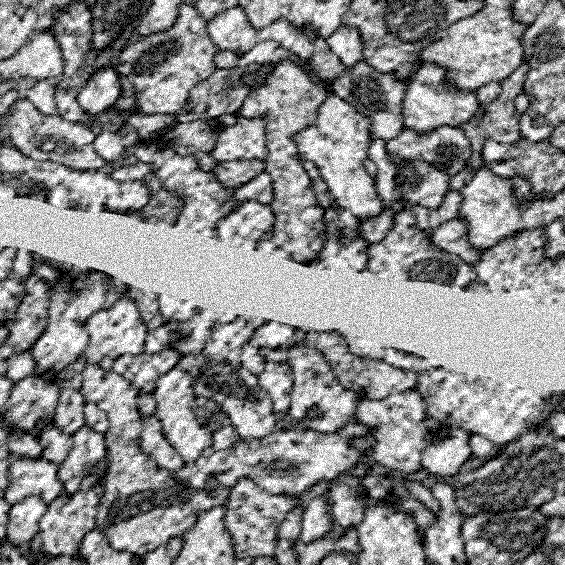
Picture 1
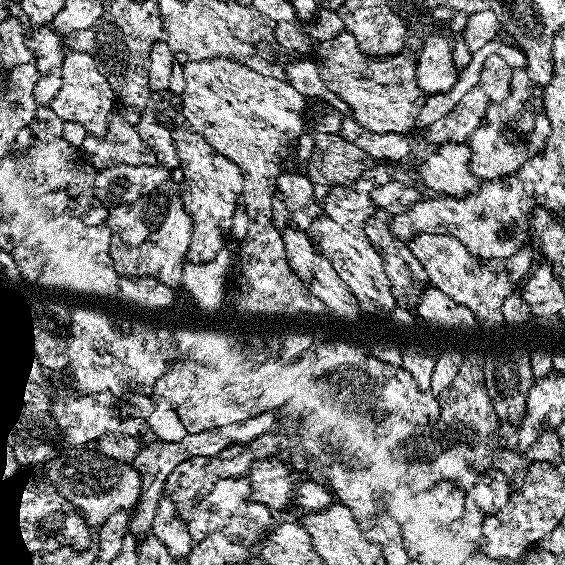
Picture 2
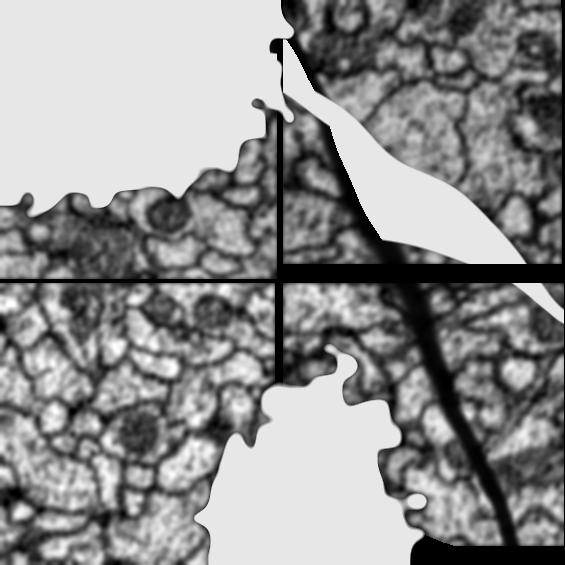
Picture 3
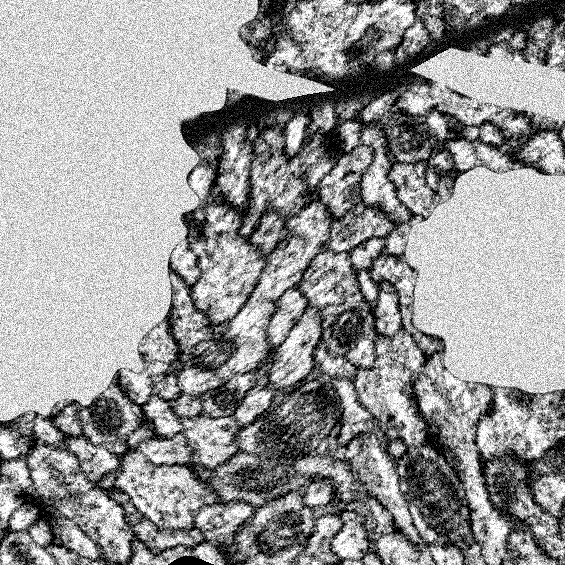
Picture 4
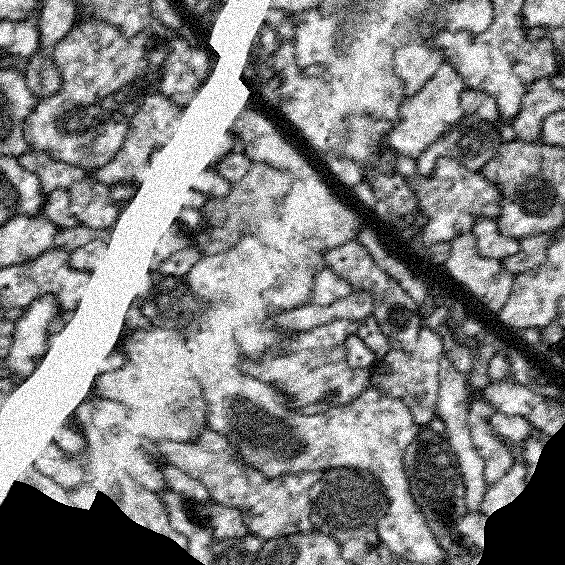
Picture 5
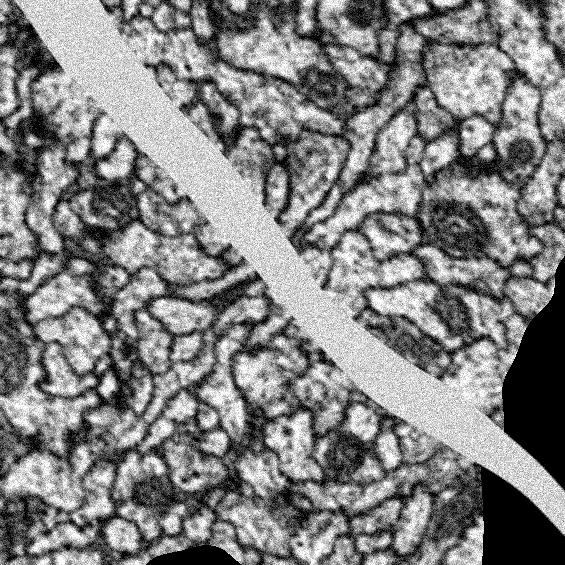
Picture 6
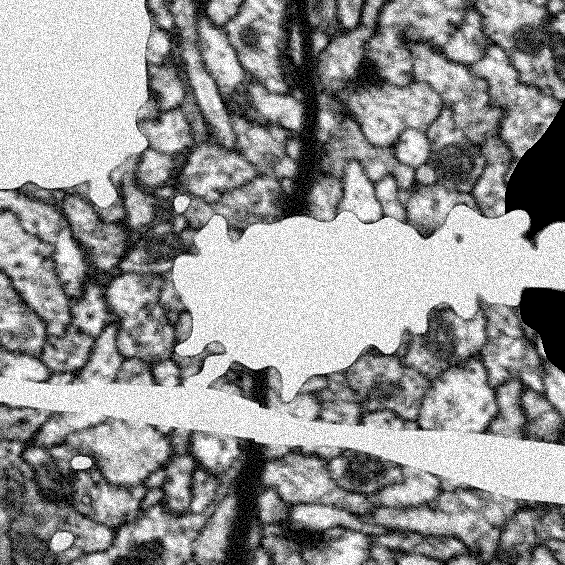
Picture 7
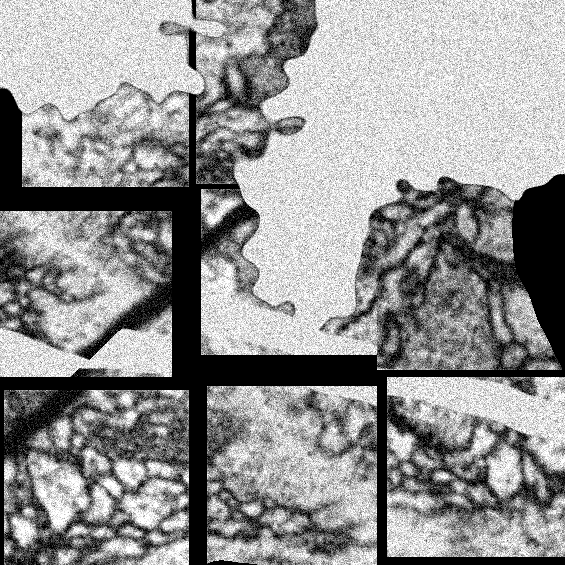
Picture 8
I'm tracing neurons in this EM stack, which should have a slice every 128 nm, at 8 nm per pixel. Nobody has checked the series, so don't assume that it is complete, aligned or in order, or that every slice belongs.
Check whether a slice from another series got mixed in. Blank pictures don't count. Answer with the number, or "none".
8

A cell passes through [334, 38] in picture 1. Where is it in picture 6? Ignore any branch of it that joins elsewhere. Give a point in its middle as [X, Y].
[109, 128]

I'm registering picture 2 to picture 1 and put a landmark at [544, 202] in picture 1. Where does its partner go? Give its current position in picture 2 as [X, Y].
[41, 269]

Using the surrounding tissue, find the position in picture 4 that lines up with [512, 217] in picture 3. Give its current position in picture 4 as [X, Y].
[278, 0]

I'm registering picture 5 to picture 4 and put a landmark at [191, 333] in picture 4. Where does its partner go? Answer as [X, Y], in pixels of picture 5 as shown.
[391, 202]

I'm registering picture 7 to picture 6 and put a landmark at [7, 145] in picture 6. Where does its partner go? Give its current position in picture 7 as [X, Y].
[36, 214]

